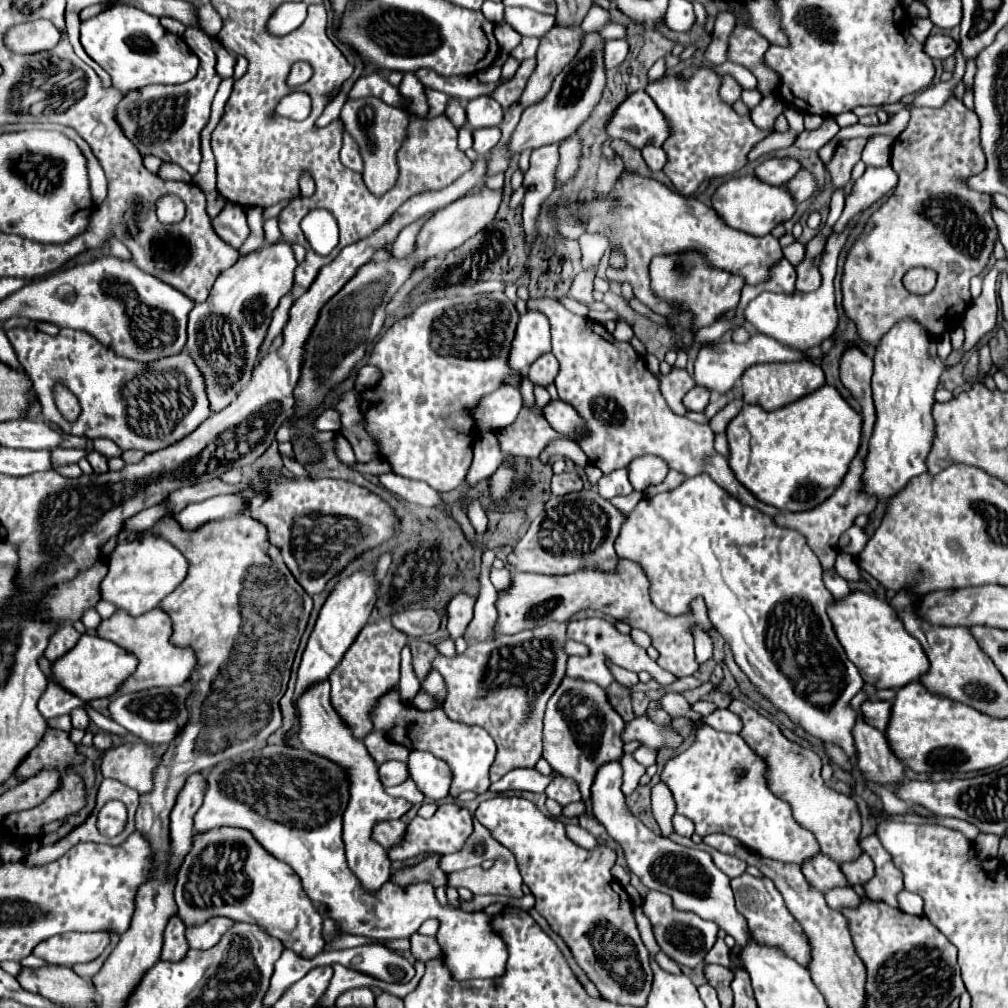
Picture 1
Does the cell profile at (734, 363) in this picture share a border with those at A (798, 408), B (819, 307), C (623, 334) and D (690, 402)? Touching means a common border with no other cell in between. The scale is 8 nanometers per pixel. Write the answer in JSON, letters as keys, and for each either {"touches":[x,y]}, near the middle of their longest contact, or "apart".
{"A":"apart","B":{"touches":[780,341]},"C":"apart","D":{"touches":[705,386]}}

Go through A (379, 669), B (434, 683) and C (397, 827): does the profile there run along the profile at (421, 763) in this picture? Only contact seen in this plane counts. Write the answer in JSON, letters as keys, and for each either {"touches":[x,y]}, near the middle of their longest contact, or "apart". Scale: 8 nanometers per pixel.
{"A":"apart","B":"apart","C":"apart"}

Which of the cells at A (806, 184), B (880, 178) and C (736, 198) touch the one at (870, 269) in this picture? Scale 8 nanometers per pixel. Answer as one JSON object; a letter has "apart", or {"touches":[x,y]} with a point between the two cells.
{"A":"apart","B":{"touches":[896,174]},"C":"apart"}

